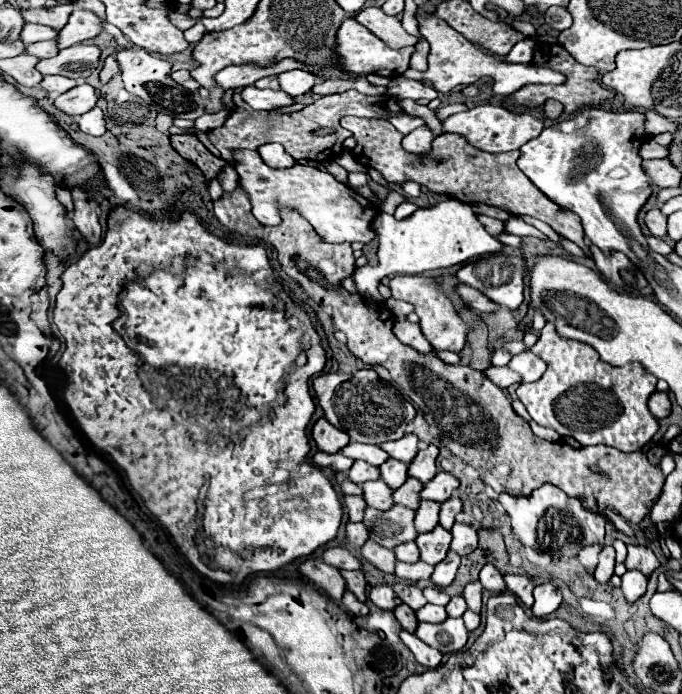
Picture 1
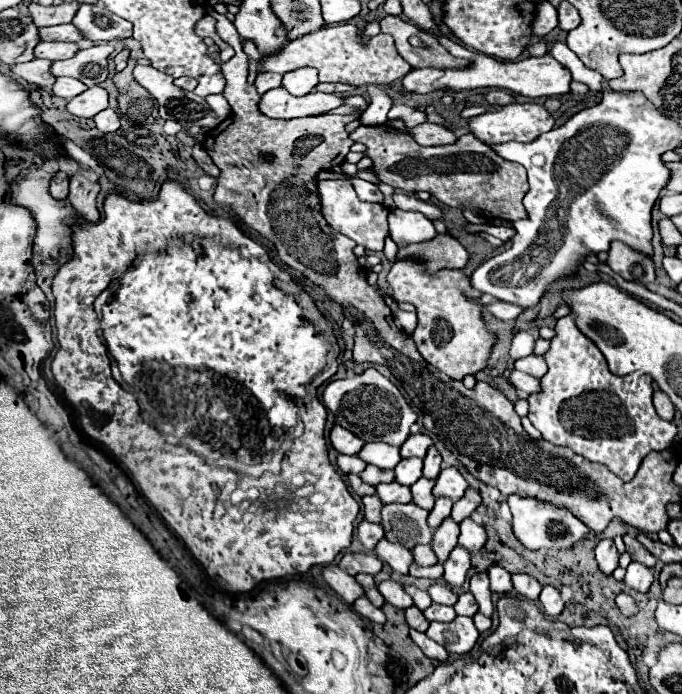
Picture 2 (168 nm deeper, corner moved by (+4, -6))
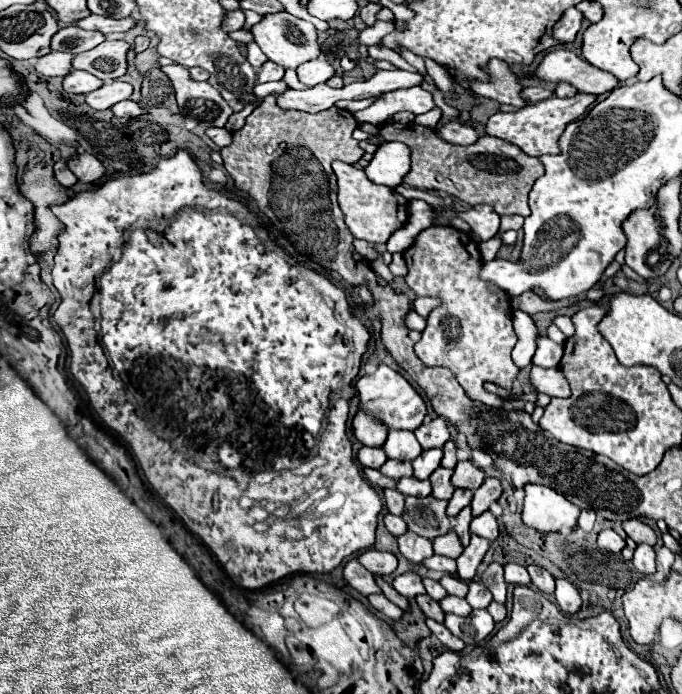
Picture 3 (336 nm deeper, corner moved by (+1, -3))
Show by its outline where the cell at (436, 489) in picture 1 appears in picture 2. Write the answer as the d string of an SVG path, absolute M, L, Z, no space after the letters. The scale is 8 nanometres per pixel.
M449 467L449 469L443 469L441 475L437 477L435 487L433 487L433 495L435 497L449 497L449 499L457 501L463 497L465 489L467 489L467 481L461 477L457 467Z

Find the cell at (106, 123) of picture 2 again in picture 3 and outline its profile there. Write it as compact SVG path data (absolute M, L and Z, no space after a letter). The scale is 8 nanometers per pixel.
M124 100L124 102L114 104L112 106L112 112L114 112L114 116L138 116L138 114L144 114L146 108L142 108L134 100Z

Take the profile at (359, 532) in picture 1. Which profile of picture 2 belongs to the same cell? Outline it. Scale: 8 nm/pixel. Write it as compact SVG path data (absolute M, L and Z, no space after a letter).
M361 521L357 527L357 539L361 541L361 545L365 547L365 551L373 551L375 543L379 539L383 539L383 527L379 523L367 523Z

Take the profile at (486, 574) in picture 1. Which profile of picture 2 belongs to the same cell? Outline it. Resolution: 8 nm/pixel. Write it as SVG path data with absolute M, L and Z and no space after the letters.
M493 565L487 569L487 575L489 575L489 587L493 593L509 593L513 589L511 575L507 571L503 571L503 567Z

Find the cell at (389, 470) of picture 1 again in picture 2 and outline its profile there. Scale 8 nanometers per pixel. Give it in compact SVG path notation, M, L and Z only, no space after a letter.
M411 457L411 459L401 459L397 463L395 471L395 481L401 485L411 485L421 477L421 467L423 467L423 459Z

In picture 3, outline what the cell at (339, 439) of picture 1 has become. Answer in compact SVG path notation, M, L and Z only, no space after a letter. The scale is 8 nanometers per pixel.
M358 412L352 420L354 436L364 444L364 446L382 446L388 436L388 428L380 422L374 420L374 416L366 412Z

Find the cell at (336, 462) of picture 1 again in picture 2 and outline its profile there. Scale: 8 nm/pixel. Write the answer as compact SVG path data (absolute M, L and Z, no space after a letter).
M339 455L337 457L337 465L339 465L339 469L343 471L343 473L361 473L363 469L365 469L365 461L361 461L359 457L355 457L355 455Z

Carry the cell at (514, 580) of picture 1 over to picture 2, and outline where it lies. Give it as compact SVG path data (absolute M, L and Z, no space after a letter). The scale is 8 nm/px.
M511 575L511 581L513 581L515 593L527 597L529 601L537 601L537 597L541 593L541 585L537 583L537 579L533 579L529 575Z

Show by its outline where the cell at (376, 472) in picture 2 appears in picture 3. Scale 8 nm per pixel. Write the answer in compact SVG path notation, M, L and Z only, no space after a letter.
M388 460L388 462L386 462L382 468L380 468L380 472L382 472L384 476L388 476L388 478L398 480L398 478L404 478L404 476L412 476L414 468L412 468L412 462Z

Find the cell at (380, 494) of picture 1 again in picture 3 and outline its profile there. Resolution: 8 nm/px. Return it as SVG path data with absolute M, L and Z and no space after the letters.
M414 476L400 478L398 490L406 496L430 496L430 480L418 480Z

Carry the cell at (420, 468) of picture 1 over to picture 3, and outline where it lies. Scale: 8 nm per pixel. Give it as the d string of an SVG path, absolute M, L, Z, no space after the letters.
M448 440L448 442L444 444L444 458L442 458L442 466L444 466L444 468L454 468L456 462L458 462L458 458L456 458L456 444L454 444L452 440Z

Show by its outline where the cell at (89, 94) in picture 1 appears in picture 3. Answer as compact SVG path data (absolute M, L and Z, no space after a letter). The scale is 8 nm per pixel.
M108 80L108 82L104 82L102 88L86 94L86 102L94 110L108 110L114 104L130 98L130 94L132 94L132 86L128 82Z

